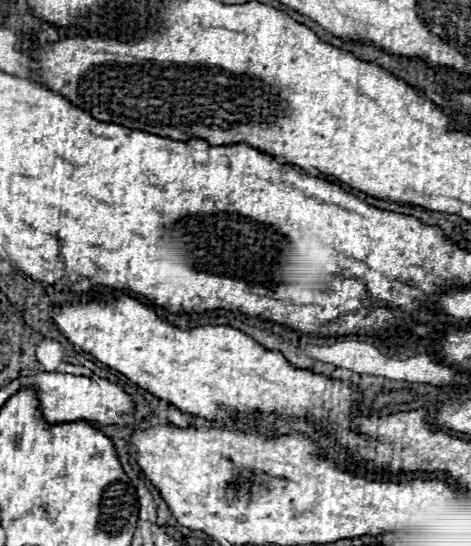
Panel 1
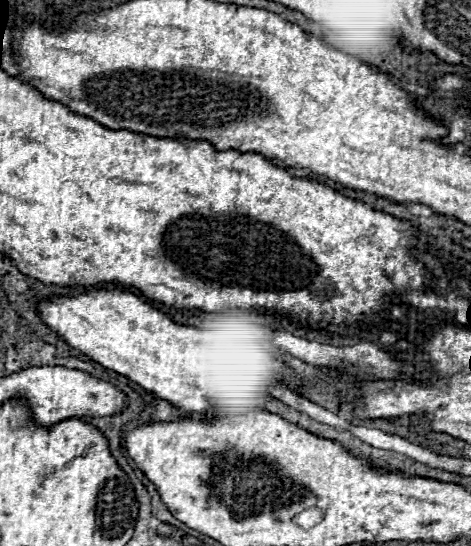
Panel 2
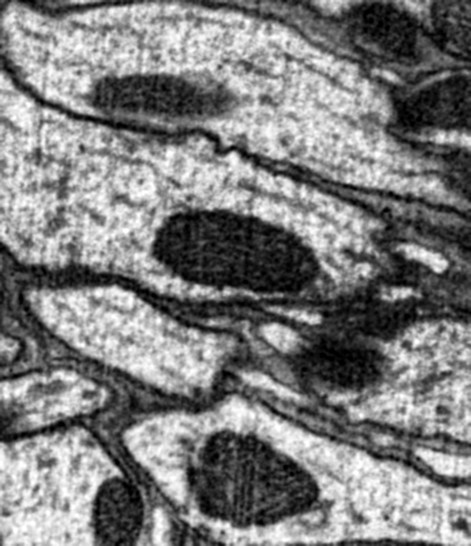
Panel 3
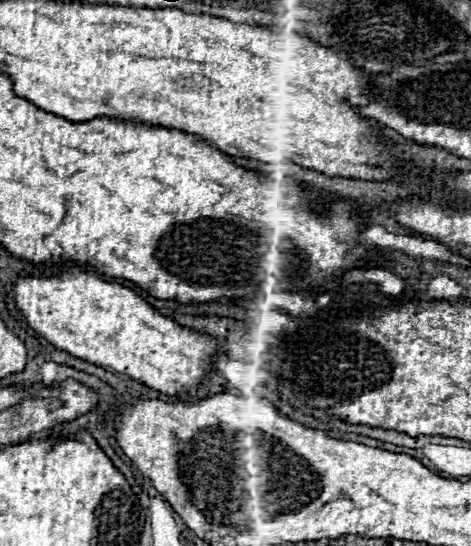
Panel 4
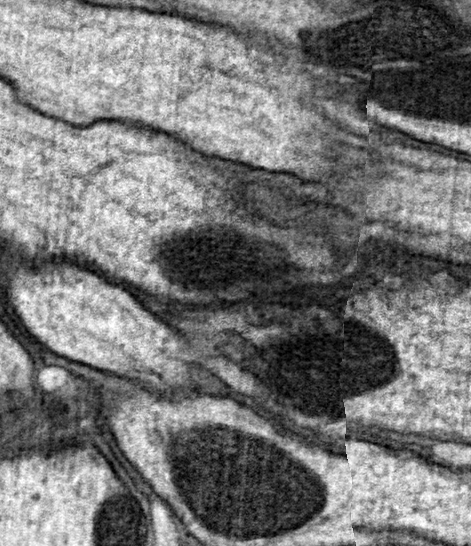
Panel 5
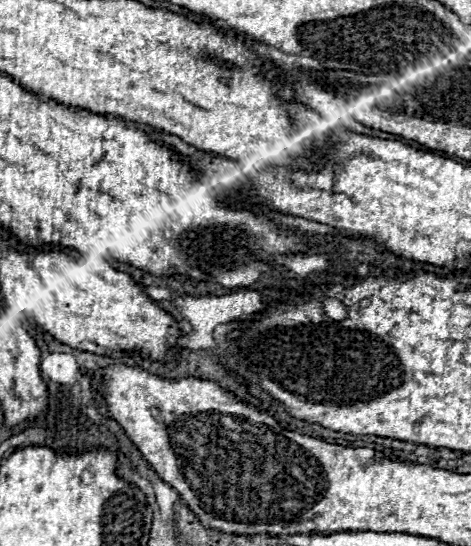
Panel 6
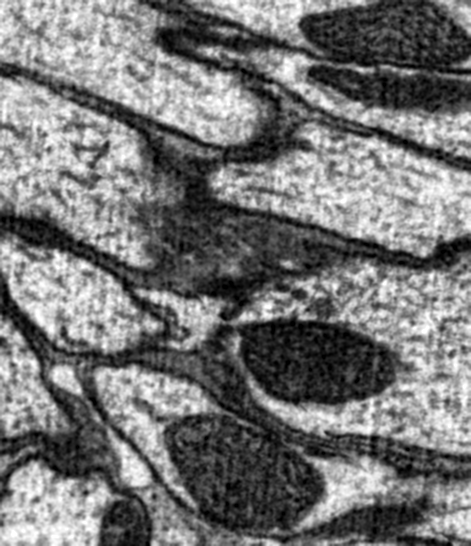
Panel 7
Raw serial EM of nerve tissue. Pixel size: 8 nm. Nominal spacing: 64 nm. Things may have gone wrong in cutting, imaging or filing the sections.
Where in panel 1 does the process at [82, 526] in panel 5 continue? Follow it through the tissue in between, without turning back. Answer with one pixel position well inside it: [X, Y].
[68, 511]

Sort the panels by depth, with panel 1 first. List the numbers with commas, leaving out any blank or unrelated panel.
1, 2, 3, 4, 5, 6, 7

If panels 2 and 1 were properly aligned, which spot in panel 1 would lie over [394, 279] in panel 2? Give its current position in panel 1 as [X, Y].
[390, 274]

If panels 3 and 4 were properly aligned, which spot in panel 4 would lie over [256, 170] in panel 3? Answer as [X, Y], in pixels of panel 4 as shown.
[257, 175]

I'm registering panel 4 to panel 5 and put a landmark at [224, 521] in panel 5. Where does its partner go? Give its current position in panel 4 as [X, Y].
[224, 517]

